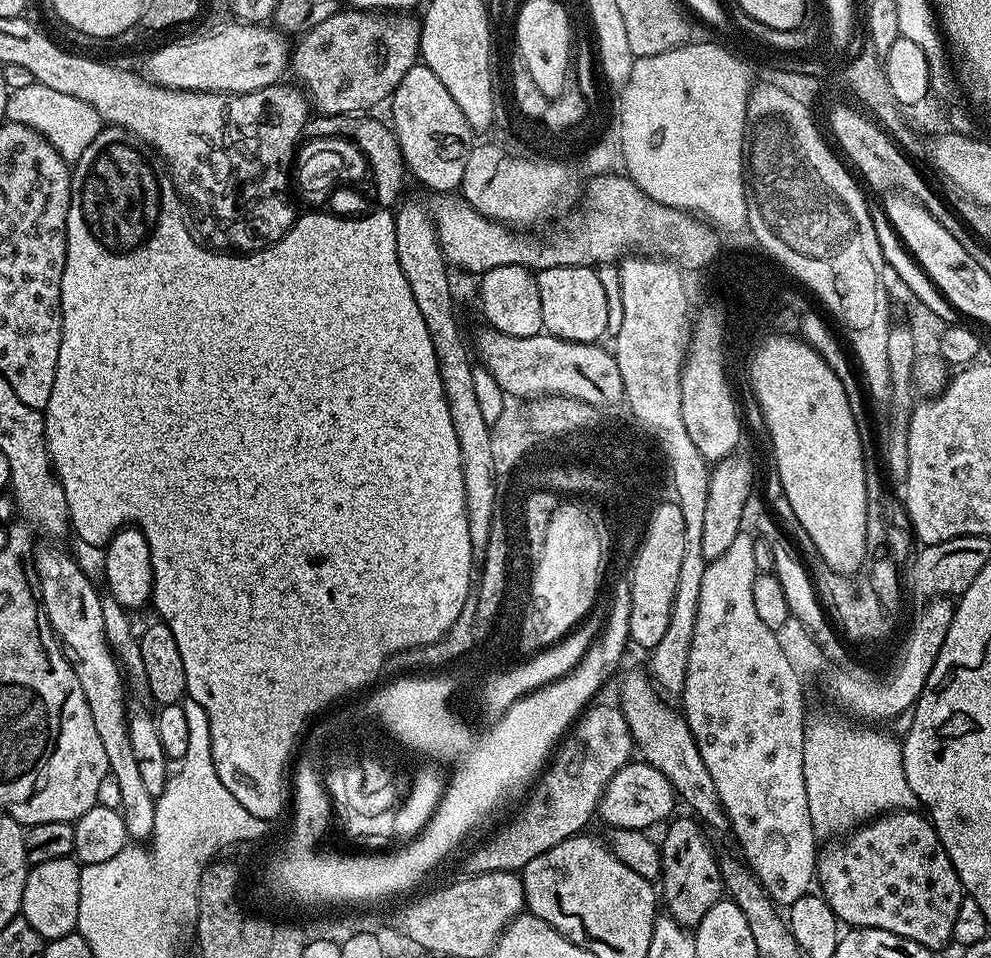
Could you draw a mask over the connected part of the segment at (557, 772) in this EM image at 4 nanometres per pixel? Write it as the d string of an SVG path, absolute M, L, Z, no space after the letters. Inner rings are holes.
M593 703L572 724L570 731L564 736L562 743L555 749L550 763L540 773L534 787L526 796L524 809L505 826L501 832L496 832L477 852L468 856L469 873L478 872L514 872L519 873L538 854L546 854L550 846L558 846L558 842L566 842L566 838L579 836L584 828L591 822L592 816L597 815L600 799L604 797L604 791L614 776L633 759L634 743L630 726L619 706L613 704Z

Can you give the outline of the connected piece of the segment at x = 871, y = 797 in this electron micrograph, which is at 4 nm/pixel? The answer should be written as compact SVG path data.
M816 716L813 720L811 717L804 725L806 798L810 806L810 822L820 838L843 837L861 824L883 816L885 812L912 810L918 804L914 790L910 790L910 782L906 782L901 741L897 737L895 740L888 732L879 732L876 726L855 728L851 719L840 716Z

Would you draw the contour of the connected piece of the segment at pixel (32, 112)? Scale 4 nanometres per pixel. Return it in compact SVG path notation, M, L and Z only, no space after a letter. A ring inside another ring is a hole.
M35 82L30 86L22 86L22 90L9 92L6 117L11 123L26 126L46 138L46 142L50 142L50 146L69 162L82 158L82 150L94 142L102 127L100 115L92 104L82 102L82 98L70 98L70 94L50 90L50 86Z

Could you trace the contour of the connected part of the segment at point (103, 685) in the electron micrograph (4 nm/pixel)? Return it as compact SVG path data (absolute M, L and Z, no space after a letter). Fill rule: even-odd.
M37 545L33 551L32 566L38 583L41 608L82 685L82 694L86 694L90 718L94 718L98 738L102 738L102 747L106 749L109 773L118 778L122 794L118 811L126 822L129 837L136 842L151 841L156 797L150 794L150 790L146 790L142 774L138 771L138 762L134 762L134 746L128 737L130 708L124 705L126 686L121 667L106 638L101 593L78 565L64 551L54 546Z

